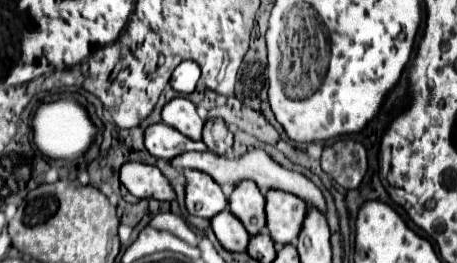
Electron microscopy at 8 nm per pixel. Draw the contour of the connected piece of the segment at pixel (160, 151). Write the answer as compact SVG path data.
M165 123L149 125L143 133L143 143L145 149L155 159L165 159L165 161L171 161L173 157L185 151L207 151L207 147L201 141L193 141Z

